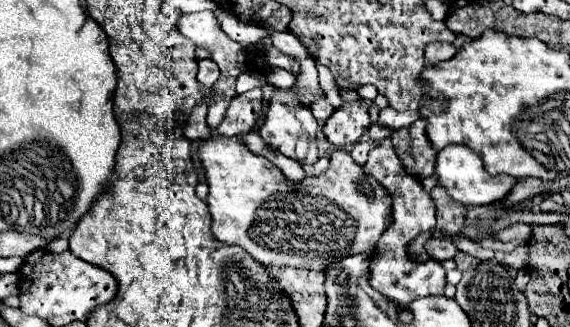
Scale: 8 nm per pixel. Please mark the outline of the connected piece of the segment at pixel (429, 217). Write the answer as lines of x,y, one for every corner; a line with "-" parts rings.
385,139
381,145
371,149
369,159
365,163
365,171
371,173
391,195
393,199
393,221
387,227
387,231
381,235
377,243
377,255
371,257
371,277
369,283
375,291
385,295
389,301
399,303
401,307
407,307
415,299
421,297
439,297
445,293
446,276
440,262
433,259
425,263
409,261
407,257
407,245
423,231
435,229
435,205
425,193
421,181
417,181
413,175
405,173
405,167
401,159
397,157
391,139

